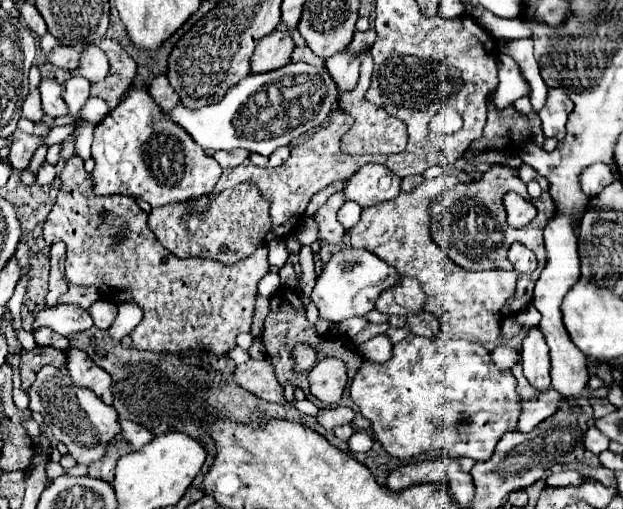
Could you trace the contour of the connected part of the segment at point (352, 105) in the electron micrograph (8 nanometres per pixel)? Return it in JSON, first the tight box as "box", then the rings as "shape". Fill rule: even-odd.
{"box":[338,49,408,155],"shape":[[[366,49],[366,51],[360,53],[360,81],[358,81],[356,89],[350,91],[350,93],[346,93],[346,95],[342,95],[340,101],[338,101],[338,105],[342,109],[346,109],[354,117],[354,125],[346,133],[346,145],[350,145],[352,153],[384,153],[384,155],[388,155],[388,153],[400,153],[406,147],[406,139],[408,139],[404,123],[400,119],[388,115],[382,107],[376,107],[376,105],[364,101],[364,93],[370,87],[372,67],[374,67],[372,55]]]}

